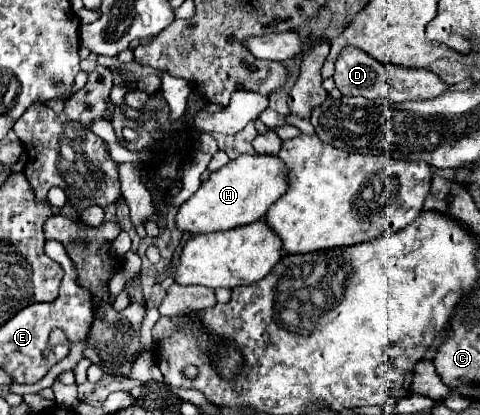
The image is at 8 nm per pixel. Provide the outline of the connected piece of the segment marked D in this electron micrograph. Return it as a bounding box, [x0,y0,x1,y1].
[334,46,448,102]

